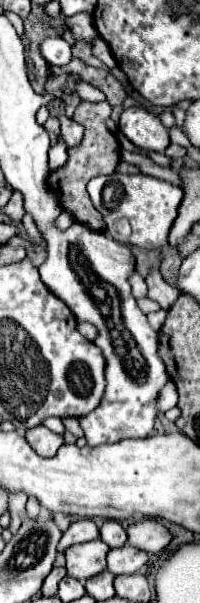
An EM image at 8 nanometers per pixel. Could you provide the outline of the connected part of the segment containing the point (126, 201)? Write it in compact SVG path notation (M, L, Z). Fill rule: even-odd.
M120 174L96 176L88 182L88 194L94 202L94 208L104 216L106 232L122 242L140 248L162 248L168 242L168 230L178 214L178 204L182 200L182 188L172 182L158 180L146 174ZM120 224L126 224L126 230L118 230Z

